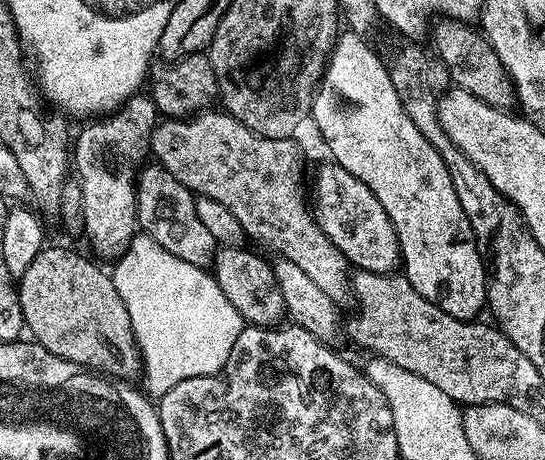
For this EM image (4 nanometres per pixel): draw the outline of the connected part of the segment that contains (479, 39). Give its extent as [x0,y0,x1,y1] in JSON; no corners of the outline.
[435,17,516,108]

